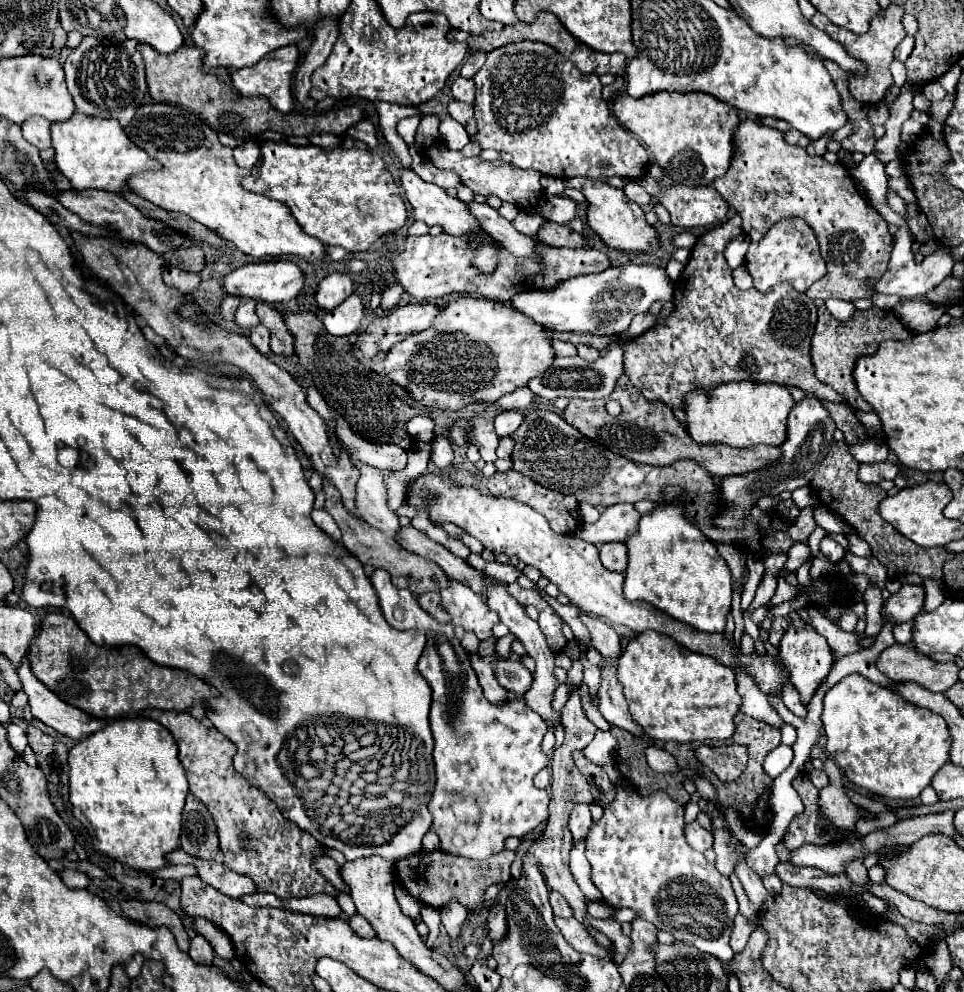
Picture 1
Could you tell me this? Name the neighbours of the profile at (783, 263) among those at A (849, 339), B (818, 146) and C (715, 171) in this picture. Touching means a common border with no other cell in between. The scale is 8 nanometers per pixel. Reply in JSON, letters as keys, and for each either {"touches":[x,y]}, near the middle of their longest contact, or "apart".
{"A":"apart","B":"apart","C":"apart"}

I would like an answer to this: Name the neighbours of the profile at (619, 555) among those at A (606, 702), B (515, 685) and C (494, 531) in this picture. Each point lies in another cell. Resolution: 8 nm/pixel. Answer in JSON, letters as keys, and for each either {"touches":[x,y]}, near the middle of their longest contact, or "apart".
{"A":"apart","B":"apart","C":{"touches":[605,566]}}

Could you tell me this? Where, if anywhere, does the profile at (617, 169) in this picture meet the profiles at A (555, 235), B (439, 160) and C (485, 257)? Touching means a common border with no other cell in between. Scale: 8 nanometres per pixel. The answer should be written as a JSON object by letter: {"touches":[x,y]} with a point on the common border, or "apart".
{"A":"apart","B":{"touches":[525,168]},"C":"apart"}

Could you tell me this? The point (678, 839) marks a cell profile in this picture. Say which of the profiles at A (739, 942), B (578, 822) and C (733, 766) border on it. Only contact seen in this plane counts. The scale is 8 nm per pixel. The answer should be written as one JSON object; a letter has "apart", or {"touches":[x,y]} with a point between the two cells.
{"A":{"touches":[731,934]},"B":{"touches":[588,831]},"C":"apart"}

